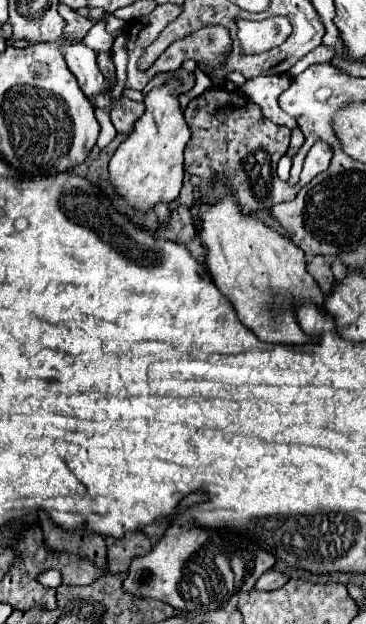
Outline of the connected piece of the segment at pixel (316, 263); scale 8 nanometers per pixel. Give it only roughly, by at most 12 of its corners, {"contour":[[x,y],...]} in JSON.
{"contour":[[313,256],[307,272],[323,294],[333,288],[333,272],[323,256]]}

